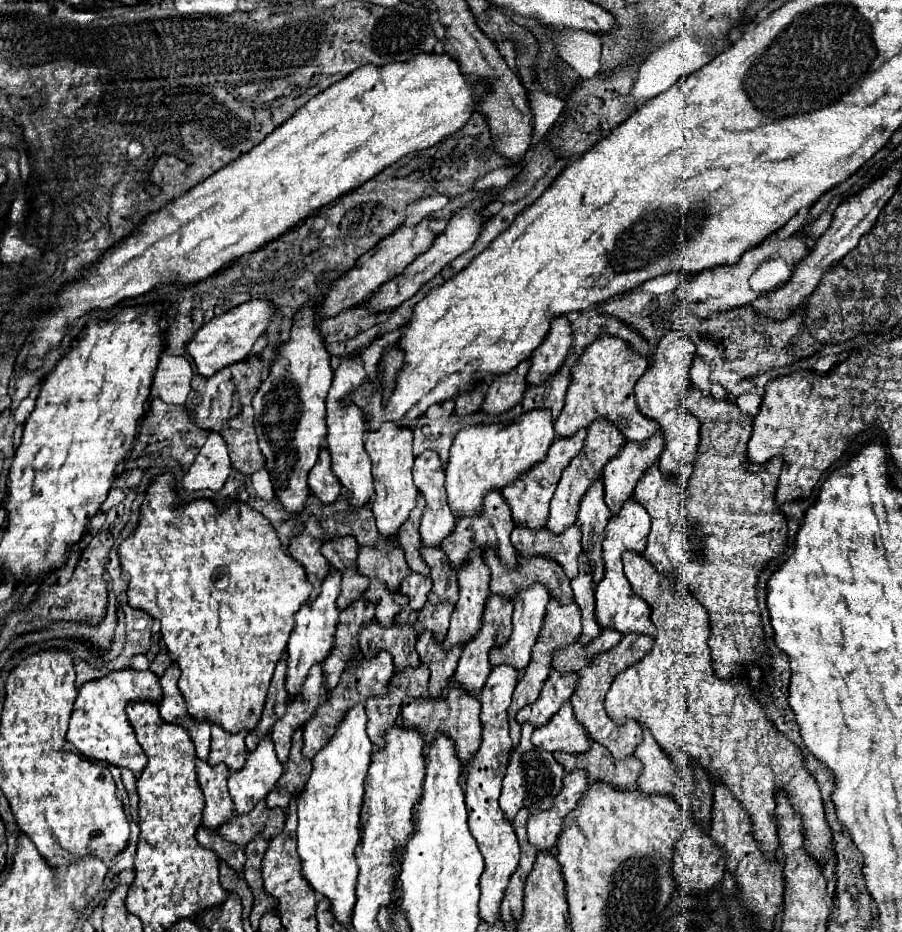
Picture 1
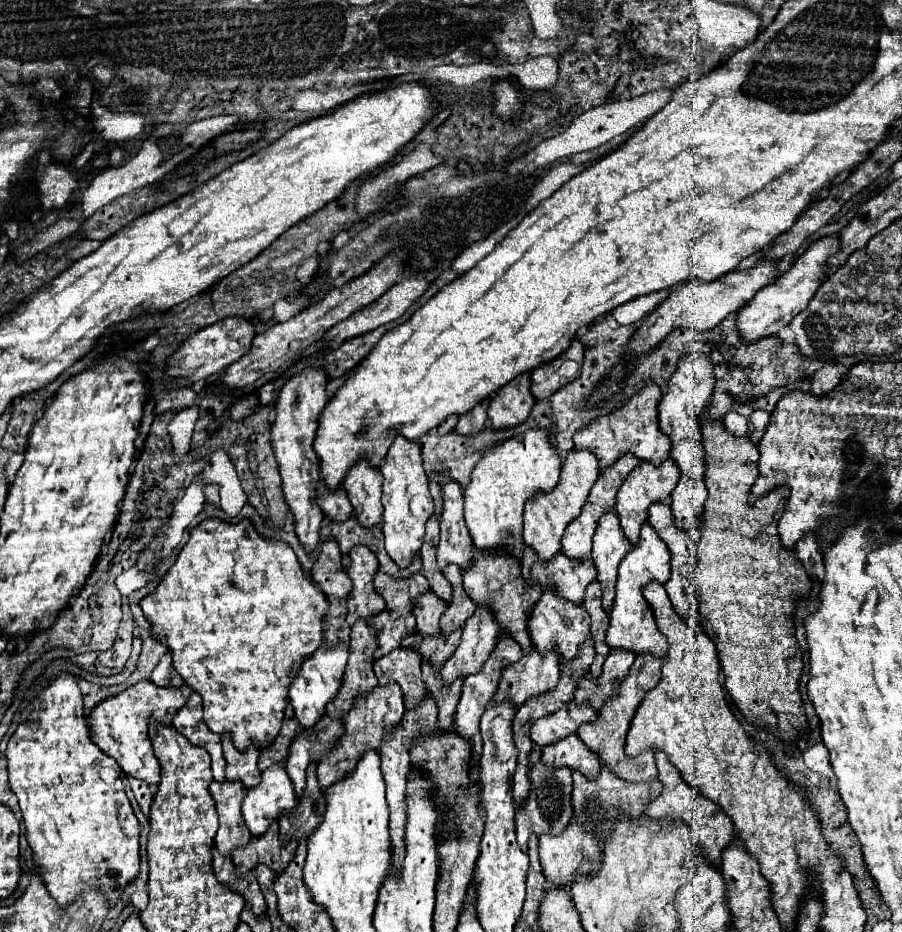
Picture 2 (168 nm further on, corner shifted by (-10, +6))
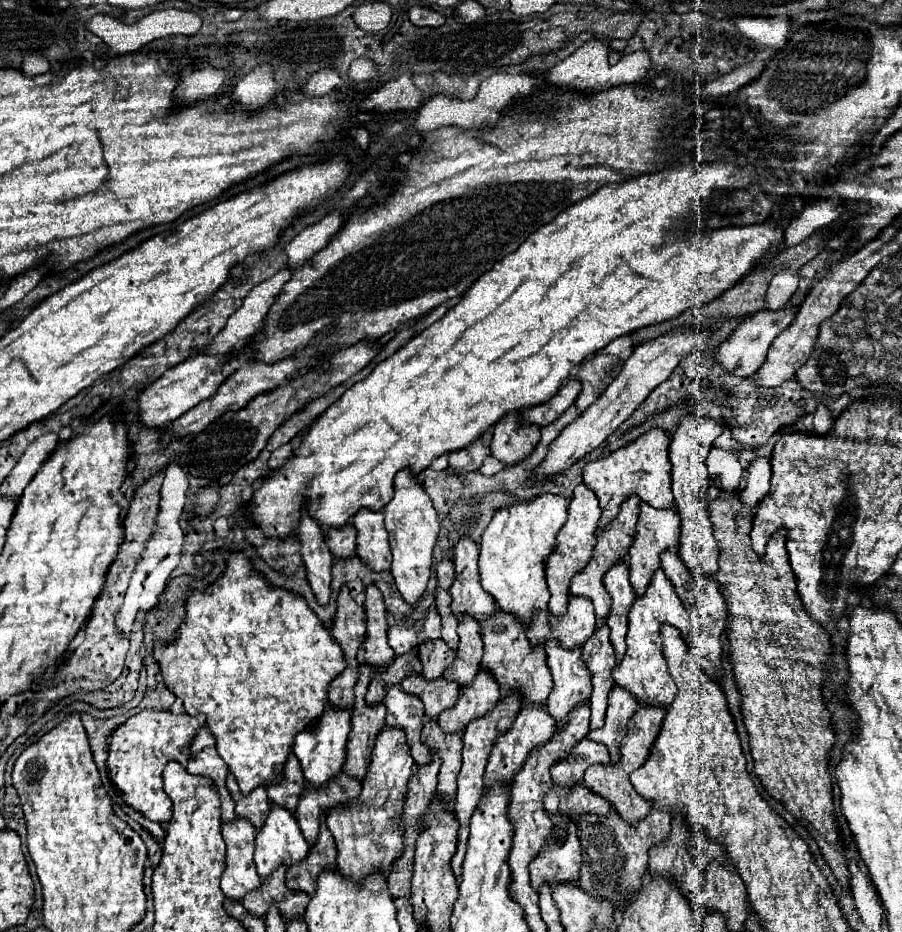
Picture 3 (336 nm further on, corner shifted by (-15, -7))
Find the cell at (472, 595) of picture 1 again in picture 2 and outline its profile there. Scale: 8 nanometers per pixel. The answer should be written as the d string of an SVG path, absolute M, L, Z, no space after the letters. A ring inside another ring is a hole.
M486 605L478 607L462 627L462 639L454 655L440 667L444 683L452 683L456 677L466 677L482 667L488 659L494 643L498 641L500 625L494 611Z

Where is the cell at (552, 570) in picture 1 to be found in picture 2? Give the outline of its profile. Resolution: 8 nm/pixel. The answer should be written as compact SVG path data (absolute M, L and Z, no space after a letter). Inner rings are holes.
M544 587L538 603L530 611L526 625L528 625L528 635L534 647L538 647L538 651L546 653L550 647L556 647L560 657L568 661L578 655L578 645L586 639L590 631L590 615L582 603L566 603L566 599L558 595L558 591L554 591L552 587Z

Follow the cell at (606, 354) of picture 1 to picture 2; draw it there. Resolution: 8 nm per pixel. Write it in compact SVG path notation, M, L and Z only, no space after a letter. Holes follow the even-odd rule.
M646 381L646 385L636 391L622 407L614 409L608 415L600 415L596 419L592 419L588 425L584 425L580 431L574 433L574 447L576 449L590 449L598 461L600 461L600 469L608 467L610 463L614 463L622 453L630 451L634 453L638 459L644 461L652 461L654 465L662 463L668 459L672 443L670 437L664 435L658 427L658 401L662 397L660 387L654 381Z

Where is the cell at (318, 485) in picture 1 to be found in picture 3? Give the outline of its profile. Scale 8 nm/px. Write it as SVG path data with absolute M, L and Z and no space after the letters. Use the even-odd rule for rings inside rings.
M347 524L343 528L327 530L327 546L331 548L331 554L335 558L353 556L355 554L355 528Z

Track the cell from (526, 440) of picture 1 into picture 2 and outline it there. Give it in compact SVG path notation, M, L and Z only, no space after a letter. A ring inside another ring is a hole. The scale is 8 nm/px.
M530 429L524 441L510 437L482 451L464 489L464 517L476 549L510 549L522 557L522 511L534 491L550 491L560 477L560 455L546 429Z

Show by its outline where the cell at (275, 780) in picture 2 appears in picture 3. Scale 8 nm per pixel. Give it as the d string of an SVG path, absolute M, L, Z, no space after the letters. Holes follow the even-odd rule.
M271 806L265 826L255 840L255 866L263 880L267 880L281 864L297 864L307 856L309 844L293 814L281 806Z

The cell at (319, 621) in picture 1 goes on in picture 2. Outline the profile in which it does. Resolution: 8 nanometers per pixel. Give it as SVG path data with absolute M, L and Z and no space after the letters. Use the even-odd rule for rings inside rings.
M322 643L312 655L308 655L302 661L302 667L300 667L298 675L294 677L294 681L290 685L290 693L288 693L294 713L296 713L296 719L302 729L312 727L326 711L326 703L338 693L338 687L342 681L342 671L346 667L346 659L348 659L346 643L336 643L334 647L328 647L326 643Z

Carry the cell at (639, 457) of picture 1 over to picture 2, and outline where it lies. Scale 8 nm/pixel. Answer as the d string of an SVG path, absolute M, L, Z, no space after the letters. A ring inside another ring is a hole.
M668 457L666 463L660 463L658 467L654 467L654 463L638 463L638 467L634 471L630 471L630 475L626 477L626 483L622 483L622 487L618 489L618 495L616 495L616 513L620 517L620 525L622 525L622 531L624 535L628 537L630 543L636 543L638 541L638 533L640 533L640 527L642 523L646 521L646 515L648 515L648 507L650 503L654 501L664 501L670 497L672 489L676 487L680 475L678 475L678 467L676 463Z

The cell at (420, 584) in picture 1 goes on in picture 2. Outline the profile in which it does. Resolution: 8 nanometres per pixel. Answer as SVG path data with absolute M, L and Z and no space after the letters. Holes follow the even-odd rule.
M432 589L424 591L422 595L418 595L416 605L414 605L414 613L416 613L416 629L420 629L422 633L438 633L440 631L440 615L446 609L446 603L440 601L438 595L434 595Z

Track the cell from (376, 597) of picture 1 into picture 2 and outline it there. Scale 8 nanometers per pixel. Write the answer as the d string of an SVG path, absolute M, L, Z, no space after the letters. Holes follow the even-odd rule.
M384 609L382 613L370 617L368 623L378 629L378 651L376 651L376 659L378 659L384 653L388 653L390 649L400 647L400 641L410 631L414 631L416 617L414 617L414 613L406 613L406 615L398 617L398 619L392 619L392 611Z

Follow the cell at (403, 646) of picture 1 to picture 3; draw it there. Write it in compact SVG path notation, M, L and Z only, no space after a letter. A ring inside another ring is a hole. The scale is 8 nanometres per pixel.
M391 686L383 700L387 708L387 726L389 728L403 728L407 736L407 746L411 748L411 756L415 764L423 764L427 756L431 756L429 748L419 740L423 730L423 702L417 696L405 694L401 686Z

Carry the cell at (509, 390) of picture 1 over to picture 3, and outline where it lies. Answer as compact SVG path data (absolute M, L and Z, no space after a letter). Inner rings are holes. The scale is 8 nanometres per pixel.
M507 414L499 424L493 428L491 440L491 456L495 456L503 466L517 464L519 460L527 458L539 442L539 428L537 426L521 426L519 414Z

